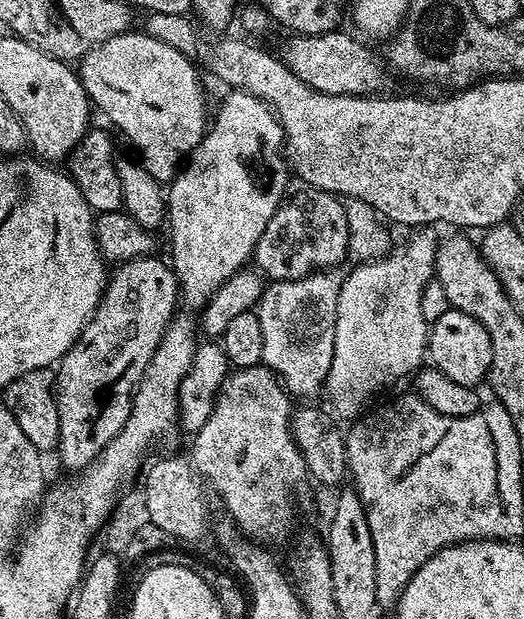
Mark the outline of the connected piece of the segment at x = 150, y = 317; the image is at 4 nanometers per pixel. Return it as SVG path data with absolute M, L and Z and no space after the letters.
M159 256L134 258L118 263L110 271L99 307L69 352L59 359L55 370L55 403L60 424L57 455L68 466L68 471L78 472L86 468L125 426L131 411L131 396L139 384L139 377L145 372L167 325L176 317L175 305L178 307L180 302L179 281L175 278L175 271Z

